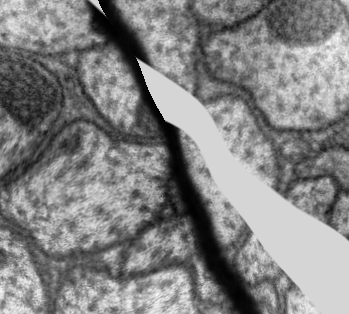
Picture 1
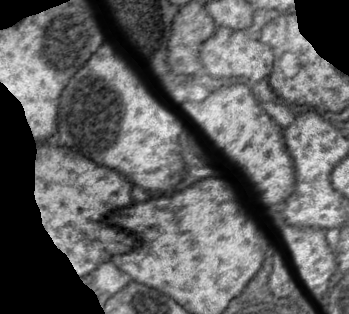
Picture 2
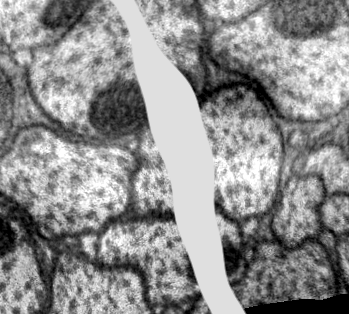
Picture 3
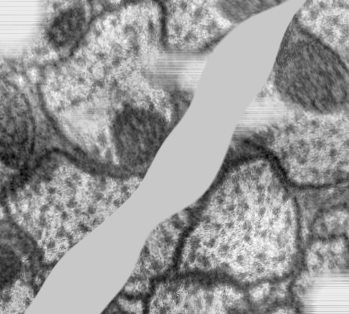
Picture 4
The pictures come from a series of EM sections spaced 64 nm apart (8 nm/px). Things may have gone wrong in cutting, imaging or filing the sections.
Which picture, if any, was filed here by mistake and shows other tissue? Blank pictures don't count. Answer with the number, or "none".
none

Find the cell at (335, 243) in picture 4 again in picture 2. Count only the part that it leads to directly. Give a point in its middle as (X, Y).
(227, 53)

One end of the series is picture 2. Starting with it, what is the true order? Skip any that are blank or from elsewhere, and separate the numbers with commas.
2, 4, 3, 1

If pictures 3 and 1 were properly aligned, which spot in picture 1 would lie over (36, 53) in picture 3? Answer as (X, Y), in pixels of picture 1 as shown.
(81, 58)

